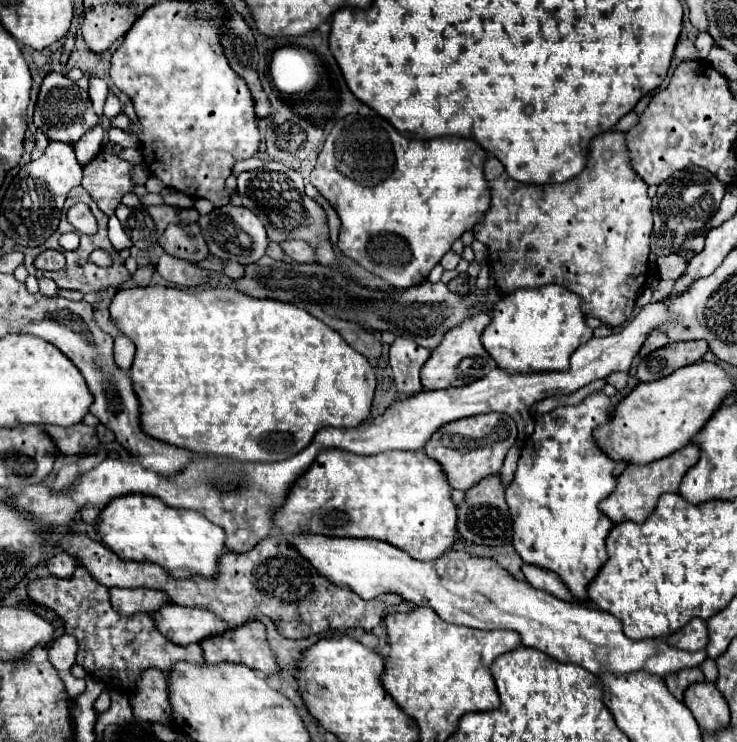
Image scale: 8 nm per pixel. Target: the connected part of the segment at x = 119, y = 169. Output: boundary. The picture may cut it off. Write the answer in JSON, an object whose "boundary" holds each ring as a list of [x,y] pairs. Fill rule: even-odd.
{"boundary":[[[100,151],[98,157],[84,167],[82,187],[98,203],[100,211],[112,215],[126,193],[132,193],[132,165],[114,157],[110,151]]]}

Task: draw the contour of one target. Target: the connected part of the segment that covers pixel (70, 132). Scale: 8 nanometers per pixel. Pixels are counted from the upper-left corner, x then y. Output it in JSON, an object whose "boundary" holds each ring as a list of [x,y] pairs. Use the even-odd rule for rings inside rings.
{"boundary":[[[48,73],[42,81],[36,111],[34,111],[34,125],[42,131],[50,141],[60,141],[74,145],[86,131],[94,129],[100,123],[92,109],[92,101],[86,91],[82,91],[74,81],[70,81],[62,73]]]}

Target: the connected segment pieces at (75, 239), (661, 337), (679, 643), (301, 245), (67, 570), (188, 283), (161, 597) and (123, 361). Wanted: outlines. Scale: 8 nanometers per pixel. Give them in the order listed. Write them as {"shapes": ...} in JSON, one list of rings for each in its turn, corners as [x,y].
{"shapes":[[[[74,232],[63,234],[59,239],[59,244],[67,251],[77,249],[80,243],[80,237]]],[[[654,331],[654,333],[646,339],[646,343],[642,345],[642,349],[640,349],[640,357],[646,357],[648,353],[652,353],[652,351],[664,347],[666,343],[668,343],[668,337],[666,337],[662,331]]],[[[694,617],[688,625],[668,637],[668,643],[676,643],[676,647],[684,647],[684,651],[700,651],[708,645],[708,625],[704,619]]],[[[284,241],[282,249],[298,263],[314,263],[316,261],[316,247],[308,241]]],[[[56,553],[50,561],[48,561],[48,569],[52,575],[56,577],[70,577],[74,571],[76,571],[76,559],[68,553]]],[[[164,253],[158,259],[156,271],[166,281],[182,285],[182,287],[198,287],[198,285],[204,285],[208,281],[208,273],[204,269],[198,269],[196,265],[192,265],[188,261],[182,261],[182,259],[176,259],[168,253]]],[[[110,589],[112,607],[120,615],[136,615],[136,613],[156,613],[160,607],[170,603],[166,591],[158,589]]],[[[122,333],[116,335],[114,337],[114,359],[116,359],[116,365],[120,369],[130,369],[132,361],[134,361],[134,355],[136,355],[134,343]]]]}

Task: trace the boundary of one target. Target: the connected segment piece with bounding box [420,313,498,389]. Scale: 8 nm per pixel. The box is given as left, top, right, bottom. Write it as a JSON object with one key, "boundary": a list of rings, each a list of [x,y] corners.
{"boundary":[[[480,313],[480,315],[474,315],[472,319],[464,321],[460,327],[454,327],[452,331],[448,331],[448,335],[444,335],[440,347],[432,349],[432,355],[430,355],[428,363],[424,365],[424,371],[420,373],[426,389],[462,387],[462,385],[468,385],[470,381],[476,381],[476,379],[488,375],[492,369],[498,367],[480,341],[480,335],[484,333],[484,329],[488,327],[490,321],[492,321],[492,317],[488,313]]]}

